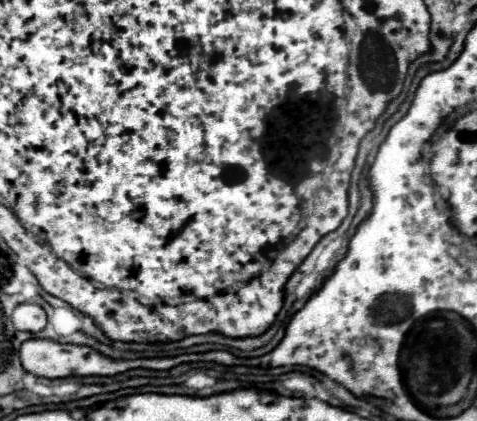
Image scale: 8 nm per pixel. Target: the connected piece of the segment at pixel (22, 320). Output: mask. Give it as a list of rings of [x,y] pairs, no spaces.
[[[25,302],[25,304],[19,304],[19,306],[13,310],[11,320],[13,320],[13,324],[15,324],[17,330],[39,332],[39,330],[43,330],[45,324],[47,324],[47,314],[45,314],[45,310],[43,310],[39,304]]]

